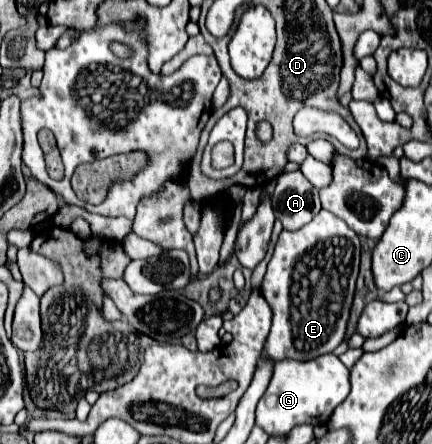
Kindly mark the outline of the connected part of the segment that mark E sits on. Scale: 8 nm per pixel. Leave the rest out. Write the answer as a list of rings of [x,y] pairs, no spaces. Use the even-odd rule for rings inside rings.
[[[320,211],[308,225],[298,231],[282,231],[268,271],[262,281],[262,295],[272,309],[272,329],[266,339],[264,353],[272,361],[298,359],[308,361],[322,353],[332,353],[346,335],[346,323],[352,307],[356,277],[360,265],[360,241],[348,225],[328,211]]]

